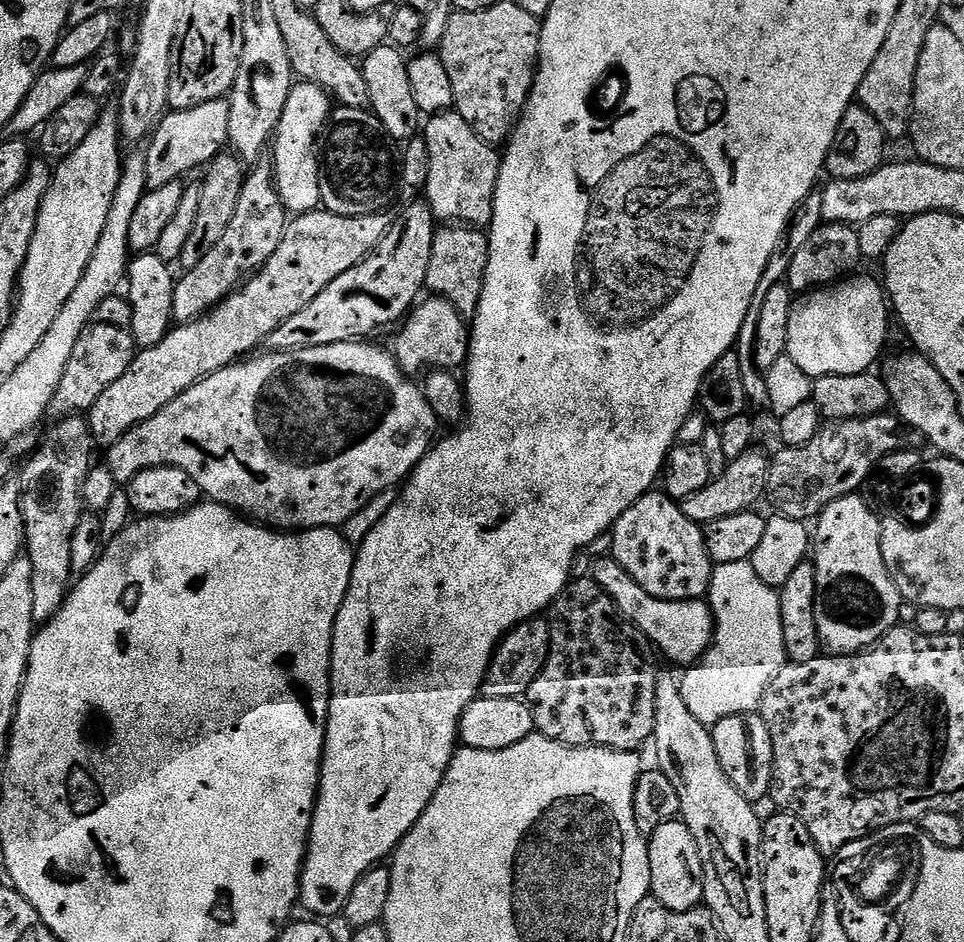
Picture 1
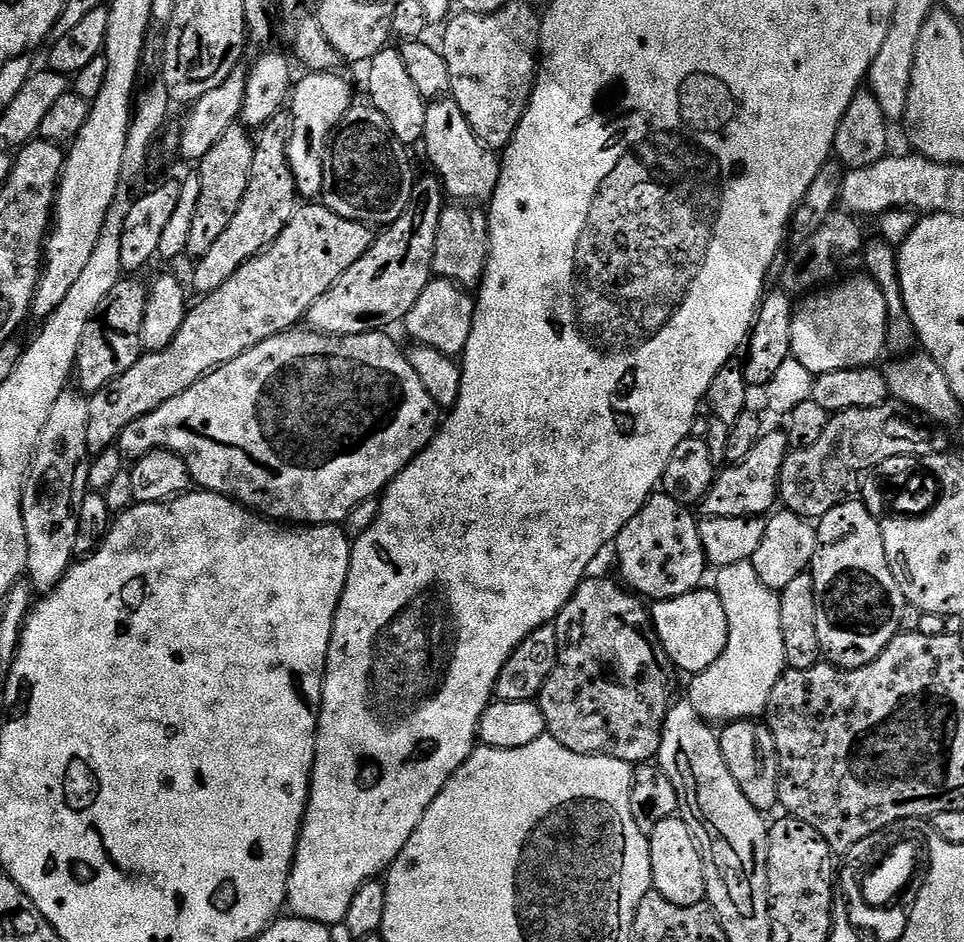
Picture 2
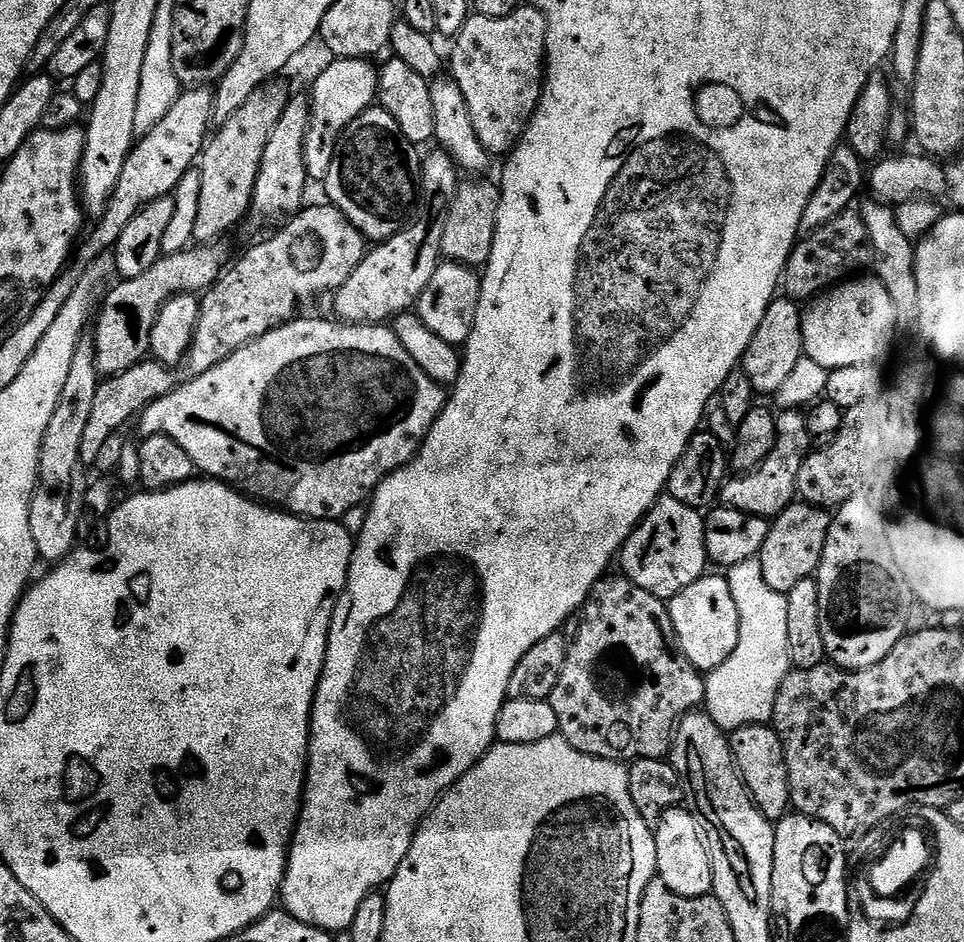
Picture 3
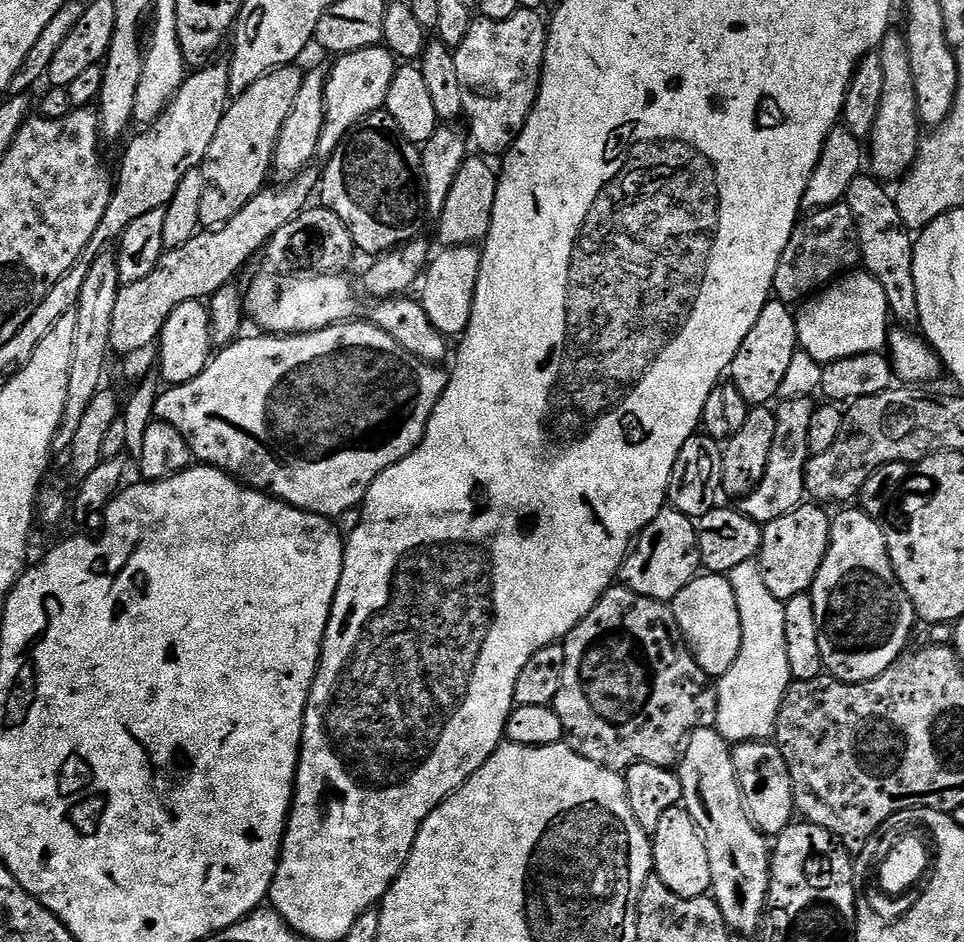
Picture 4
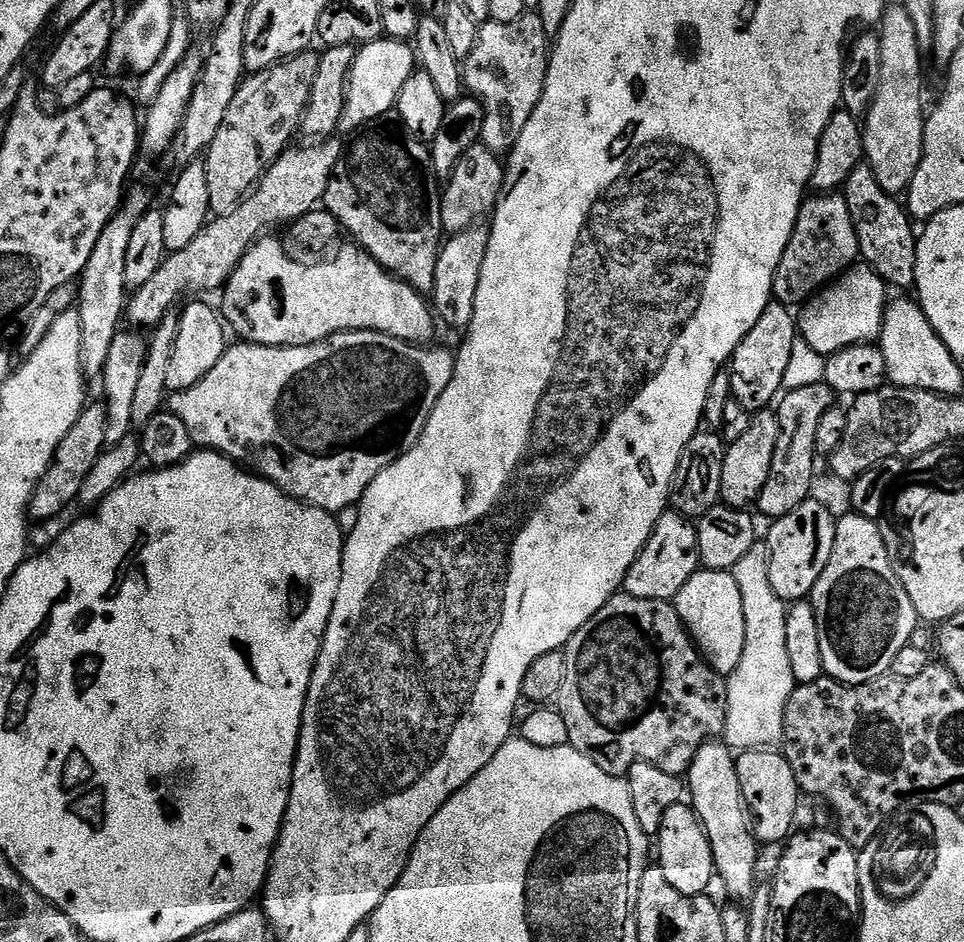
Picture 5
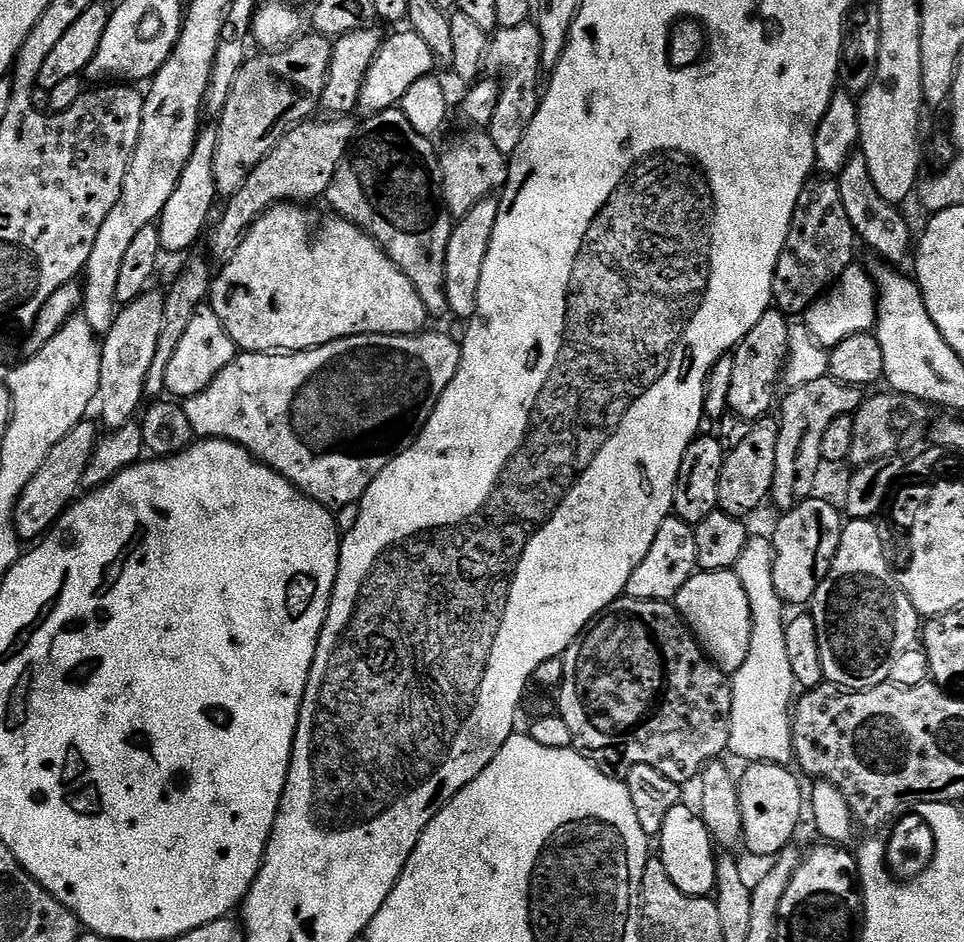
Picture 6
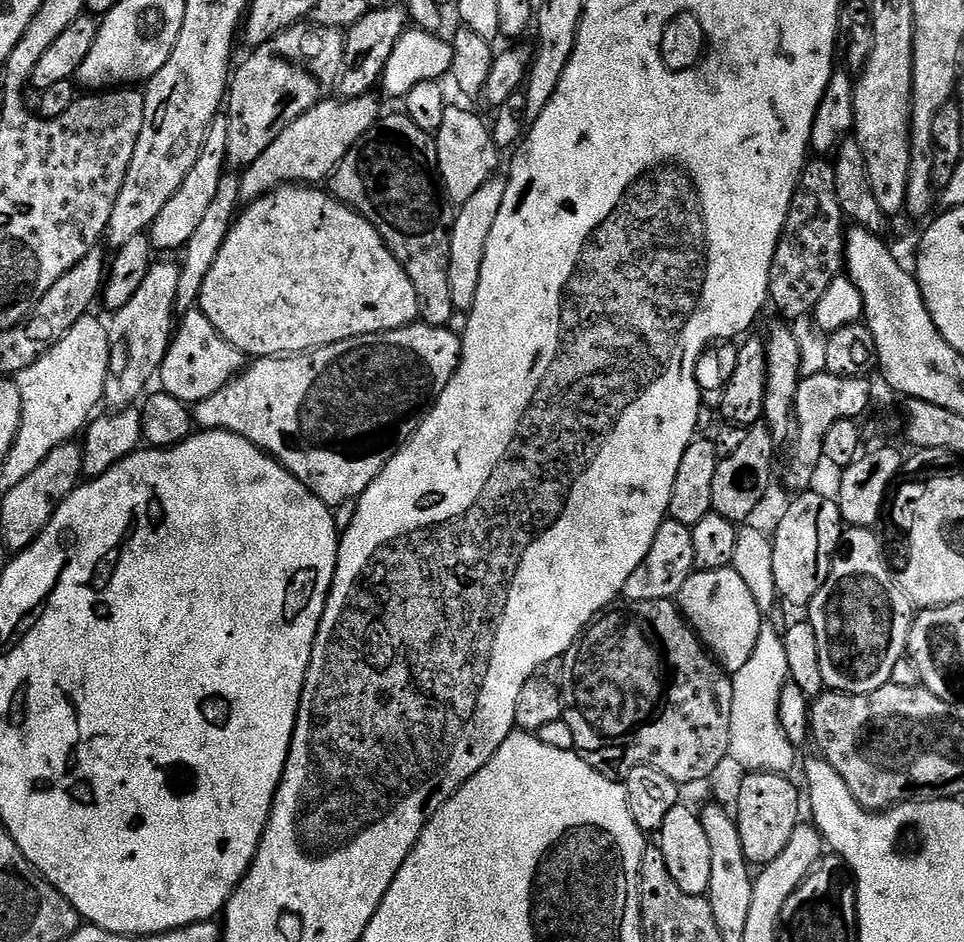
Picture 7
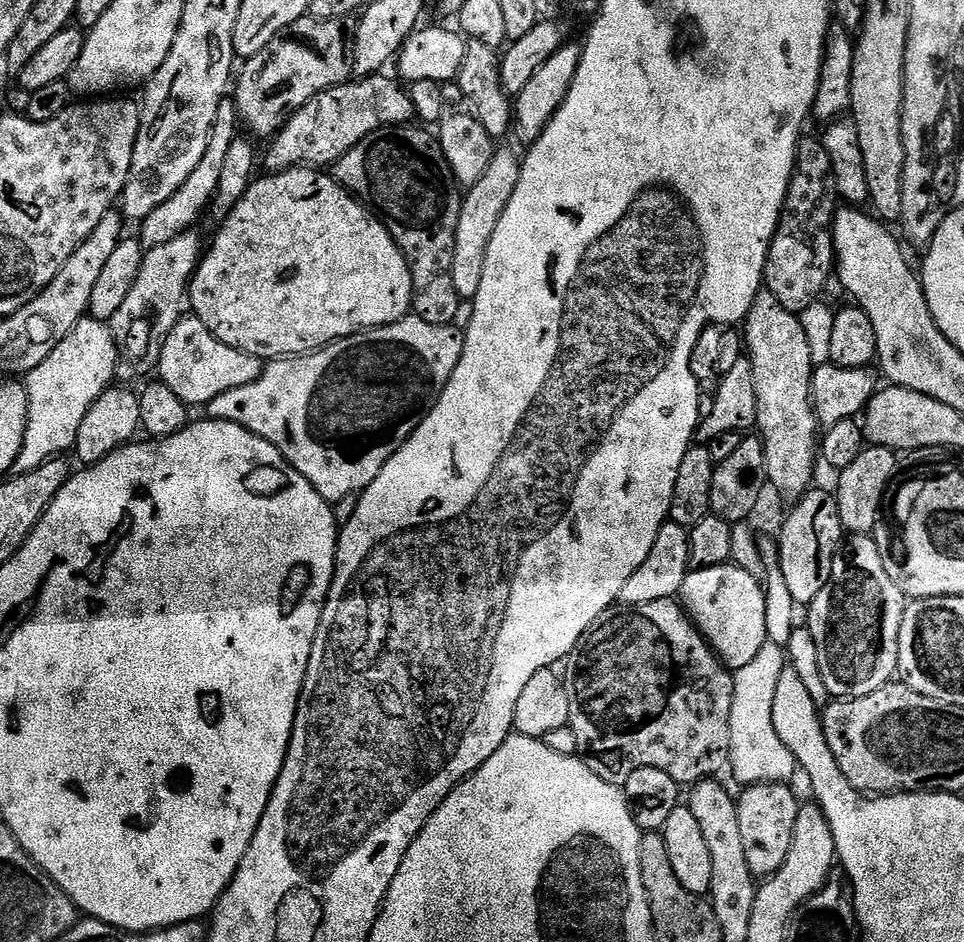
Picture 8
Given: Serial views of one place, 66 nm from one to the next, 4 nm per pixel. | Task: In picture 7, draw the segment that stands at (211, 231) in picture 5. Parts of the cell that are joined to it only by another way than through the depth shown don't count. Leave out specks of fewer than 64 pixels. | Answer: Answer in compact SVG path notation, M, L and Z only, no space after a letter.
M369 94L358 98L325 98L318 101L310 110L306 110L306 114L302 114L302 118L294 118L294 122L290 122L290 126L286 126L286 130L282 130L282 134L278 134L278 138L274 138L274 142L270 142L270 146L266 146L266 150L262 150L262 154L258 154L258 158L254 158L254 162L243 169L240 176L241 201L251 202L268 192L273 192L275 188L285 186L323 185L335 172L336 167L342 162L342 158L346 158L349 150L372 127L380 123L382 111L380 112L380 104L374 97L375 95Z

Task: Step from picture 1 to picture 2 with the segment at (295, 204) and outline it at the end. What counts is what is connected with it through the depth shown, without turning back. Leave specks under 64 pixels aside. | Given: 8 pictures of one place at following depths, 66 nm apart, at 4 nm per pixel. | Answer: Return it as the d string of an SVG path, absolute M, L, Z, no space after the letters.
M336 70L313 71L305 74L301 80L299 77L290 92L292 133L288 143L288 161L294 174L297 193L301 197L308 196L304 198L316 198L323 193L324 166L330 151L329 137L339 129L344 116L354 104L348 80L339 74Z

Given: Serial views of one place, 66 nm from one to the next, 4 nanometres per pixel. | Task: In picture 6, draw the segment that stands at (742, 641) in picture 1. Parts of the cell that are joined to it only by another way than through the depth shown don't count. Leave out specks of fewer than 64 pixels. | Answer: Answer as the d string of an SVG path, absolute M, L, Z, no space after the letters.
M749 535L746 550L742 550L742 558L738 558L734 571L738 582L742 582L742 590L746 590L746 598L750 598L752 633L746 662L742 662L742 666L730 676L732 713L728 752L744 760L743 762L788 766L794 760L790 715L794 707L792 691L797 691L798 685L794 674L790 674L784 629L786 605L781 600L778 590L774 590L773 566L771 539L767 535Z

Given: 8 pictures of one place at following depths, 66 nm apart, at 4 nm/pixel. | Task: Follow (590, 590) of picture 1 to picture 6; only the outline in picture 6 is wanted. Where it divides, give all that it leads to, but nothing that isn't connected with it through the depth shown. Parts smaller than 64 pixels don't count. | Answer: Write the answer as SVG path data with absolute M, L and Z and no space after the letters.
M621 598L615 600L606 611L601 612L583 632L580 637L568 647L564 653L564 681L561 682L558 695L560 695L560 708L558 714L570 726L572 735L572 748L581 752L589 762L607 776L627 774L634 766L654 766L670 782L681 786L687 785L687 780L695 781L709 764L719 761L720 755L728 752L728 739L730 738L730 714L732 713L732 682L727 672L721 672L717 664L712 663L700 646L699 640L688 630L687 624L676 611L675 603L666 600L634 600Z

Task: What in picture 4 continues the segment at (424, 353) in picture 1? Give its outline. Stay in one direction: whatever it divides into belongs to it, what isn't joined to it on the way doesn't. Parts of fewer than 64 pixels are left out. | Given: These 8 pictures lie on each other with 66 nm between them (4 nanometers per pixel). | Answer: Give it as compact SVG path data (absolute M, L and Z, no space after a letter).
M476 246L466 248L441 247L439 251L437 256L435 253L431 257L430 263L423 273L418 299L422 310L426 310L426 318L430 318L430 322L440 332L441 336L460 338L463 337L470 322L470 314L474 306L474 294L478 286L482 252Z

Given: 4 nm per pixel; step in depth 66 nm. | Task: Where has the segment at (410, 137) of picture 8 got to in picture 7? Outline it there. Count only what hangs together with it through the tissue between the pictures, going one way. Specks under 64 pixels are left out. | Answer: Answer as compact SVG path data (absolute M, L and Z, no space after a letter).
M407 114L399 115L385 115L349 150L330 177L330 191L337 200L375 224L378 234L416 288L420 299L419 319L435 328L447 328L451 316L457 311L454 297L450 295L450 234L457 209L452 206L444 208L446 196L440 183L435 139L429 133L418 130Z

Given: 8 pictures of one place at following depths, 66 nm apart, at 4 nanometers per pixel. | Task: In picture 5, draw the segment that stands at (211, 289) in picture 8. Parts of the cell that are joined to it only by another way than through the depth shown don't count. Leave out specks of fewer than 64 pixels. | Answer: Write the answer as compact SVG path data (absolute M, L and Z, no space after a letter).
M268 234L249 248L222 289L222 316L241 341L266 346L302 346L330 338L339 332L381 332L407 344L427 345L437 335L437 321L429 301L403 280L387 272L368 252L348 242L329 264L299 264L287 256L285 245Z

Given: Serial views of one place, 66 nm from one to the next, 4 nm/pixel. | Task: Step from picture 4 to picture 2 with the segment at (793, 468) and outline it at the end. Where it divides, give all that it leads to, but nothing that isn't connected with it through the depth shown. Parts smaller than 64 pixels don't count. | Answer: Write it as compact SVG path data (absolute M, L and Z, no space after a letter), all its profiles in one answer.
M765 431L754 446L754 450L750 450L750 454L746 454L744 460L739 461L735 466L728 466L732 468L725 467L717 475L710 490L704 495L703 515L738 518L739 516L763 517L765 514L771 513L778 504L780 472L784 468L784 460L788 457L789 451L790 436L787 431Z

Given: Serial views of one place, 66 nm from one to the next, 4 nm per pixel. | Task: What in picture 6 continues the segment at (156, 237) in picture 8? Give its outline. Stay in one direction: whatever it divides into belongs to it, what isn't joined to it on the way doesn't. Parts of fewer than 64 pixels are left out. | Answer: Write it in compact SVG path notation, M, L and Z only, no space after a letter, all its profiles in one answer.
M201 127L196 138L196 145L190 154L190 162L182 170L182 178L178 178L178 186L174 194L170 194L170 202L162 210L158 227L160 229L160 246L165 253L184 252L196 244L196 239L205 232L213 219L212 207L218 201L216 183L214 182L214 154L218 150L218 134L216 128Z

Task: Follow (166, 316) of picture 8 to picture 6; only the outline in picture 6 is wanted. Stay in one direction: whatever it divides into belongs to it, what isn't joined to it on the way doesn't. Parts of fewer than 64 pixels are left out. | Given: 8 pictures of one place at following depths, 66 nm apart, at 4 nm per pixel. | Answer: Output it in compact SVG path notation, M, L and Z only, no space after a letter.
M149 290L134 302L125 305L116 315L108 333L101 343L102 364L99 367L99 390L97 405L105 429L115 430L131 423L133 416L141 409L141 400L145 399L145 380L154 361L162 317L164 315L164 297L160 291Z

